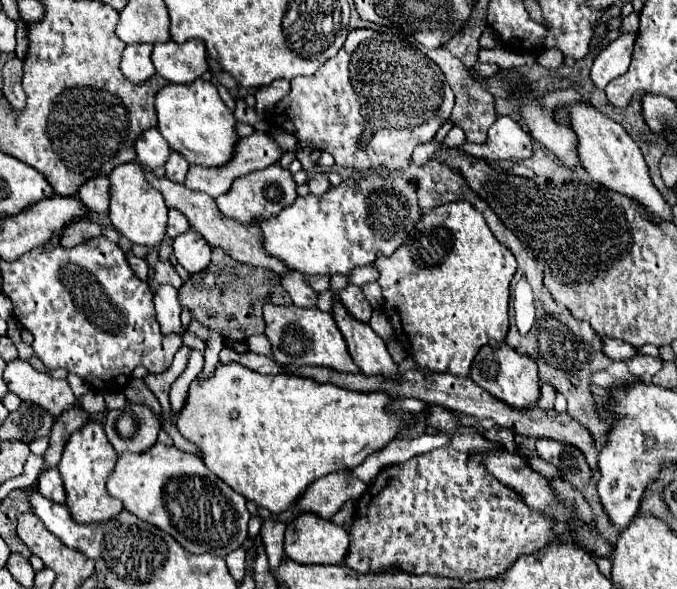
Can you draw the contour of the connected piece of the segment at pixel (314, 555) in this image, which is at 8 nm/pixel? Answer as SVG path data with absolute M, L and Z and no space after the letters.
M300 514L286 526L284 552L298 564L342 564L348 552L348 534L342 526L314 514Z

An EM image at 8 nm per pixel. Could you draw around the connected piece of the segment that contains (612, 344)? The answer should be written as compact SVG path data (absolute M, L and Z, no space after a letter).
M602 338L602 352L610 358L610 360L626 360L636 356L636 348L628 346L626 342L614 340L614 338Z

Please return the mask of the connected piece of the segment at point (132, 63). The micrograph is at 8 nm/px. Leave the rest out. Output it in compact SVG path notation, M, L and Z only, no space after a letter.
M128 44L122 54L122 74L132 82L146 82L156 72L150 54L152 44Z

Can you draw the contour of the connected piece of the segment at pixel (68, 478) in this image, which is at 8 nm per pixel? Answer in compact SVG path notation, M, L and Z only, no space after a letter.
M88 422L70 436L70 440L64 448L62 460L58 464L58 470L62 474L66 496L68 496L66 506L70 508L72 518L76 522L92 524L92 522L108 520L108 518L114 518L116 514L120 514L122 502L112 498L106 492L106 480L114 470L116 458L118 458L118 454L114 452L112 444L106 438L102 424L98 424L98 422Z

